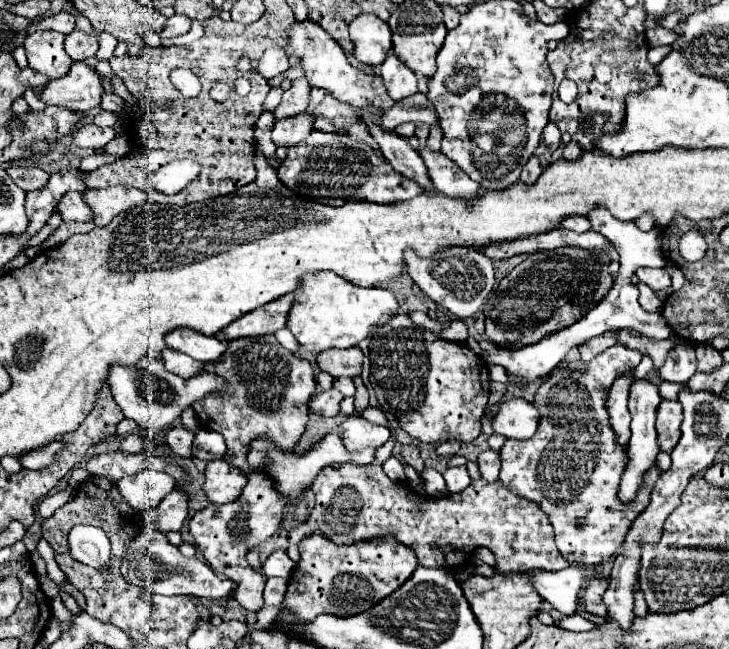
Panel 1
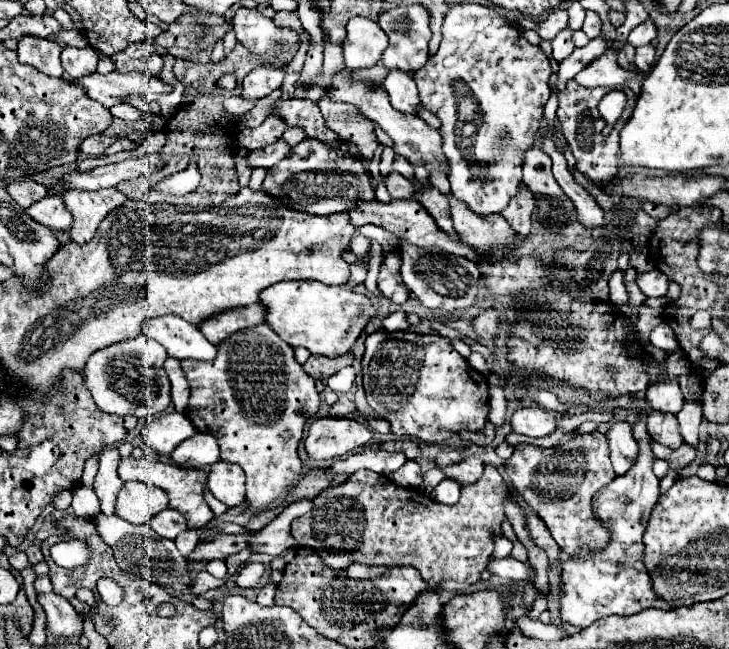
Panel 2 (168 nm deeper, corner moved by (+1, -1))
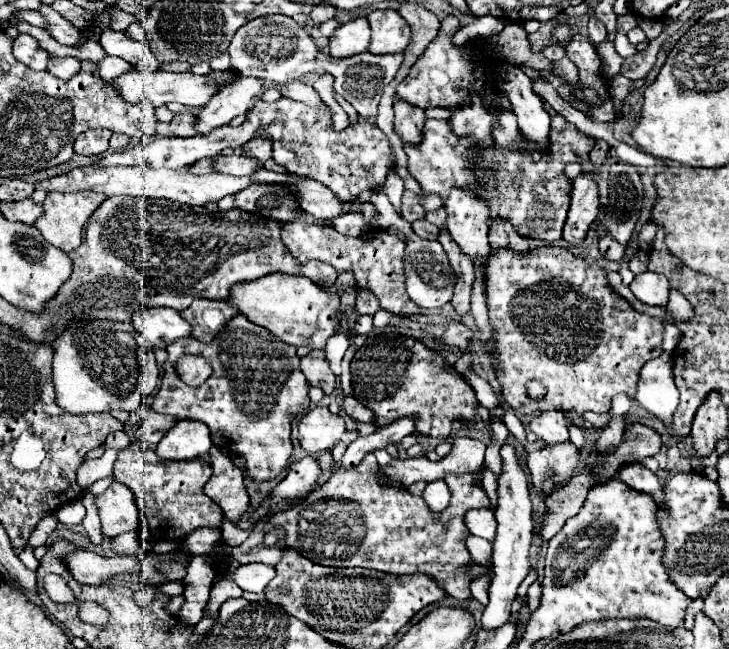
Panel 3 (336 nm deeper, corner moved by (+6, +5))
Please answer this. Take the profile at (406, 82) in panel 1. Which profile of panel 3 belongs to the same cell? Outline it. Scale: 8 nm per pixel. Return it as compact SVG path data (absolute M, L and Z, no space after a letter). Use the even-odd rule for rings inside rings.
M400 96L394 100L394 126L396 126L396 134L404 140L404 142L420 142L420 132L424 126L424 110L420 110L418 106L412 106L410 102L404 102Z

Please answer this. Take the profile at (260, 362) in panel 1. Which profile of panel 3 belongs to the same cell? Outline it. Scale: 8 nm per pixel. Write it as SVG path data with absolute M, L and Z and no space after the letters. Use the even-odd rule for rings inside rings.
M238 314L216 334L212 342L206 344L188 336L172 342L166 348L166 352L168 352L168 362L164 364L162 386L154 398L152 408L156 412L172 414L180 420L190 418L204 422L210 428L214 446L226 450L232 456L242 456L246 460L244 474L252 482L266 482L280 476L286 470L288 458L292 454L292 440L290 440L292 420L296 414L310 408L310 398L308 398L310 384L300 370L298 364L300 358L296 356L296 348L280 342L274 334L268 334L268 330L264 330L262 326L252 324L244 314ZM188 354L202 356L212 366L212 376L202 386L188 386L176 374L176 362Z

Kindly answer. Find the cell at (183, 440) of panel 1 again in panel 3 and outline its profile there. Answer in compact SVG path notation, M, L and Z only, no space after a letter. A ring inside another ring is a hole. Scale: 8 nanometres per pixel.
M148 414L148 418L144 418L144 424L135 432L135 437L140 442L146 442L149 446L156 446L160 442L160 438L178 422L178 418L174 416L166 416L166 414Z

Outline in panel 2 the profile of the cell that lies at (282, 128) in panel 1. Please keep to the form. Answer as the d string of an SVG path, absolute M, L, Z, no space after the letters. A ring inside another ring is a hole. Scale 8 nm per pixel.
M277 140L273 146L261 148L261 150L253 150L247 156L247 166L249 168L273 168L279 160L283 160L287 154L291 152L291 148L281 140Z

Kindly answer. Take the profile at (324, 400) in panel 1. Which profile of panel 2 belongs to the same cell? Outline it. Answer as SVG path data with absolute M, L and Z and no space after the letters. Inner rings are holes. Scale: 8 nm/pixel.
M341 396L341 398L339 398L339 402L331 408L331 416L337 416L337 418L351 418L355 412L357 412L357 406L355 406L355 402L353 402L353 400L349 400L347 396Z

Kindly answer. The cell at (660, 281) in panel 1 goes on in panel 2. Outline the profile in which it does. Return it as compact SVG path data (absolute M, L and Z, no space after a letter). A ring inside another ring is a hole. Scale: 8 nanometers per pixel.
M651 270L637 276L637 286L645 296L665 296L669 288L669 280L663 272Z

